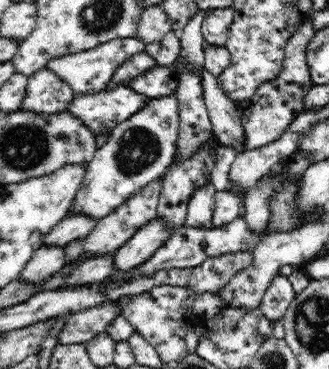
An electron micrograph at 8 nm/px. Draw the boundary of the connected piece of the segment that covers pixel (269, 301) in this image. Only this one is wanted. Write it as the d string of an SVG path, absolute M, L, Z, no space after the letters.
M277 274L269 282L267 290L263 292L259 308L271 322L281 321L283 320L284 312L288 309L295 296L295 291L293 291L293 287L291 287L287 277Z

